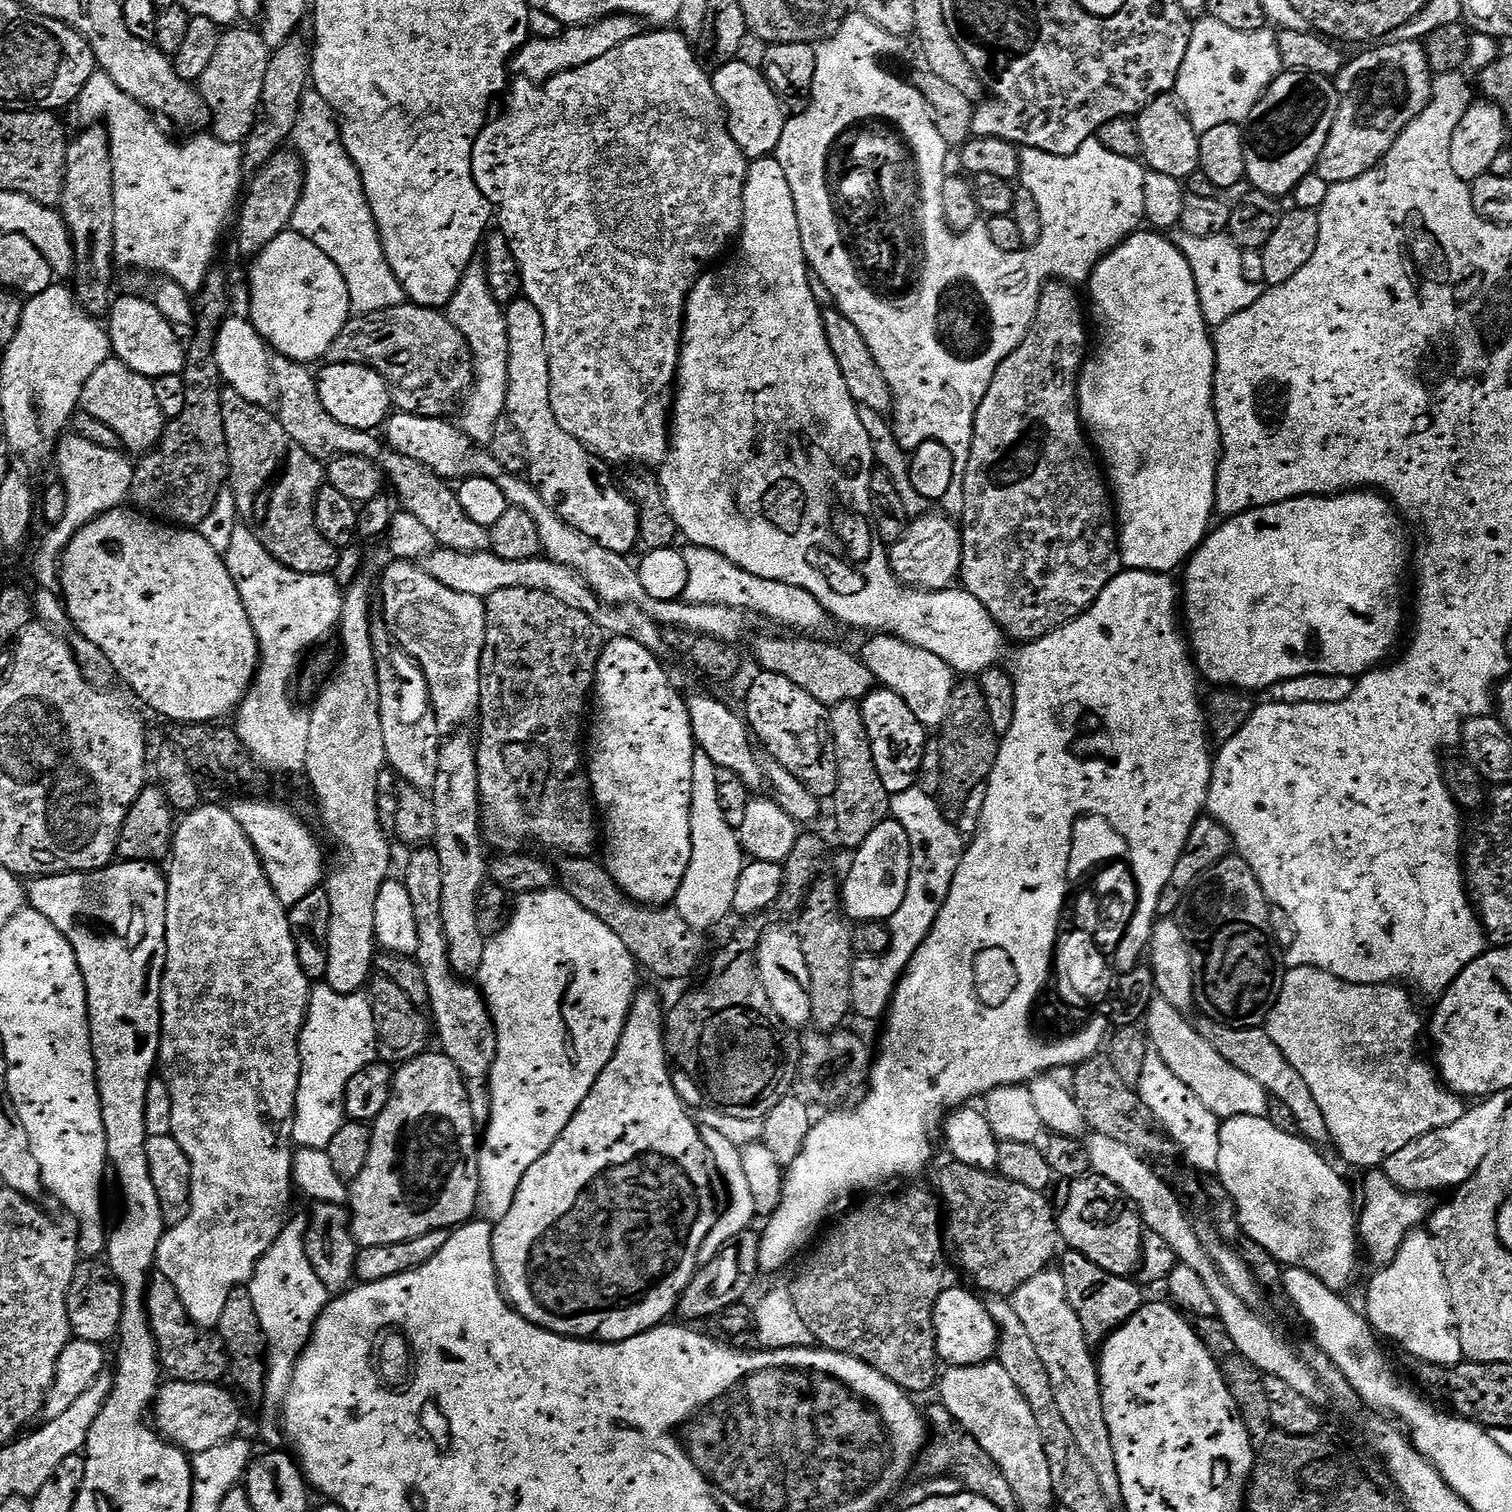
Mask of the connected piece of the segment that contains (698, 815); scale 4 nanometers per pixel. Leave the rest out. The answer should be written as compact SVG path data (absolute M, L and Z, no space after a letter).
M697 751L694 754L692 775L692 801L690 802L690 866L678 890L674 907L690 926L698 930L720 924L734 912L734 890L738 890L738 878L746 865L744 847L740 844L737 829L726 822L722 806L718 802L718 774L720 769L710 754Z

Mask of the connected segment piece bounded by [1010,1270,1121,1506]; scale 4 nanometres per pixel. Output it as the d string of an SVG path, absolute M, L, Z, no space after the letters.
M1059 1270L1034 1274L1034 1278L1012 1293L1010 1299L1014 1310L1018 1310L1018 1318L1022 1318L1022 1326L1026 1326L1042 1363L1050 1373L1054 1399L1058 1402L1058 1410L1066 1426L1070 1426L1074 1433L1074 1442L1078 1442L1082 1455L1094 1469L1094 1475L1102 1486L1102 1494L1106 1494L1113 1506L1119 1505L1118 1462L1114 1462L1114 1442L1110 1442L1110 1426L1106 1426L1106 1414L1102 1406L1098 1360L1084 1336L1078 1314L1074 1314L1074 1306L1070 1306L1070 1298L1066 1298L1066 1282L1062 1274Z

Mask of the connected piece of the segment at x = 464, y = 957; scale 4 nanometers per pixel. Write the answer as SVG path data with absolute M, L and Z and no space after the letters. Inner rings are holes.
M468 730L453 732L440 745L438 778L430 793L434 810L434 847L442 862L442 930L452 971L461 978L479 977L486 938L478 930L478 890L490 876L490 856L482 831L476 740Z

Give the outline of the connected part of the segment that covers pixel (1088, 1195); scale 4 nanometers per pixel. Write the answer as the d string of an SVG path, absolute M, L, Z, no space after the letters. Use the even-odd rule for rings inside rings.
M1089 1174L1067 1185L1068 1197L1058 1208L1061 1241L1115 1276L1131 1277L1140 1267L1140 1246L1145 1227L1139 1212L1125 1200L1122 1190L1105 1176Z

